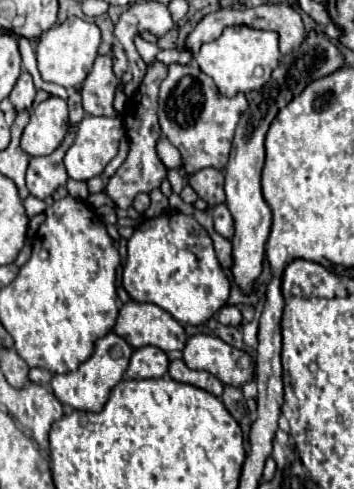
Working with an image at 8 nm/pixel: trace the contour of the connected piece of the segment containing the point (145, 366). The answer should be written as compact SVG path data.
M139 347L131 355L127 377L131 379L163 377L167 373L167 367L169 367L169 359L165 351L159 351L159 347Z

